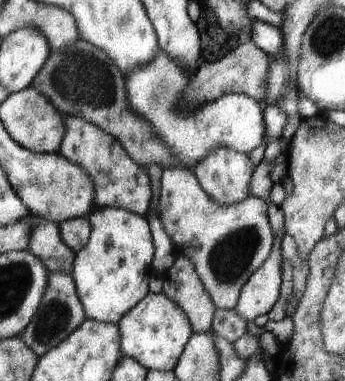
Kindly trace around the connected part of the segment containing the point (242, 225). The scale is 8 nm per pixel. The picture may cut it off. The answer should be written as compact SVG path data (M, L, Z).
M165 168L161 176L158 199L158 217L166 235L172 240L174 251L192 261L196 273L206 288L217 309L233 310L238 303L244 283L268 259L274 245L274 235L268 220L268 204L260 197L250 195L238 205L220 205L212 201L198 183L192 170L188 168Z

